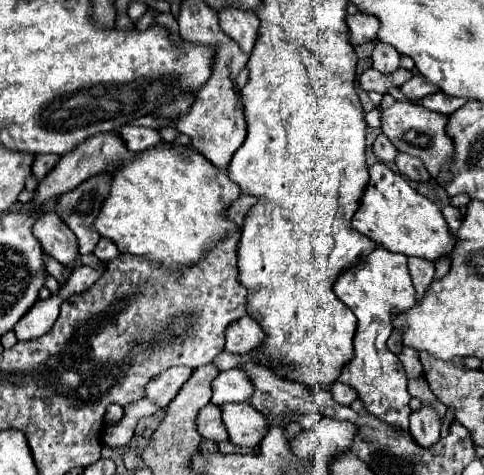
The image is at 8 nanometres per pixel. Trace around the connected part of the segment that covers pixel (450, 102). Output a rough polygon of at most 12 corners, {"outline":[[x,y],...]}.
{"outline":[[443,92],[419,100],[427,110],[445,116],[461,108],[465,98],[447,96]]}

